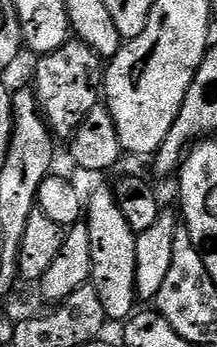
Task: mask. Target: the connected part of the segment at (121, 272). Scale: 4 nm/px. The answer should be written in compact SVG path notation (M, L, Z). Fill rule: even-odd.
M101 189L87 201L87 224L91 235L91 259L93 276L91 284L99 291L103 311L110 322L124 323L133 316L139 305L135 287L135 243L137 234L127 223L114 194ZM89 217L89 218L88 218ZM137 305L137 306L136 306Z

